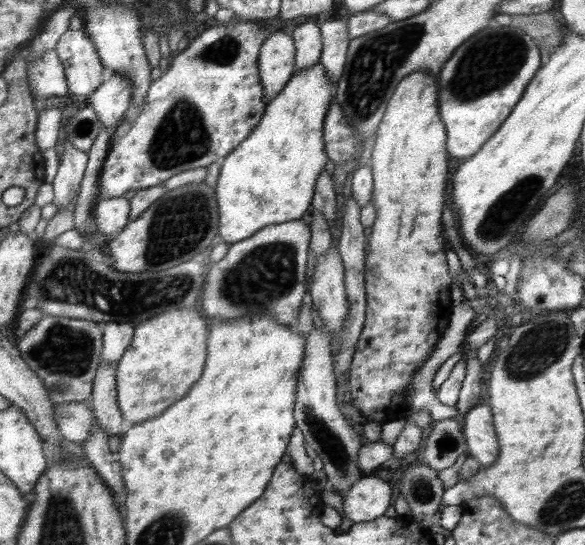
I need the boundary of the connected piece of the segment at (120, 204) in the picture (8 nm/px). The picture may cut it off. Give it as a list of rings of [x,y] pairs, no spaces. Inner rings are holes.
[[[122,196],[101,201],[95,205],[94,210],[93,229],[109,240],[114,240],[130,220],[130,202]]]

